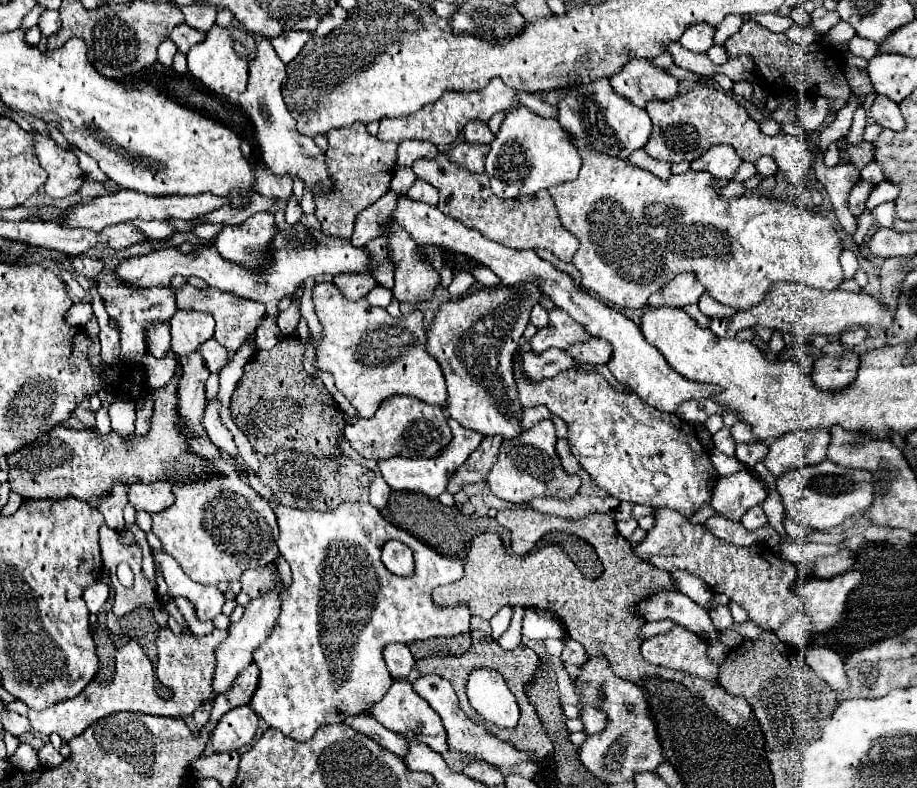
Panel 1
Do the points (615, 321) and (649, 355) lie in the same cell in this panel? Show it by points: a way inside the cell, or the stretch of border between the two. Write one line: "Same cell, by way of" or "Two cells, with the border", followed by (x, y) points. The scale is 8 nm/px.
Same cell, by way of (631, 338)

